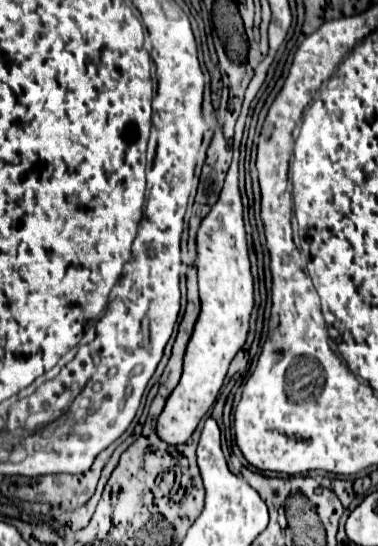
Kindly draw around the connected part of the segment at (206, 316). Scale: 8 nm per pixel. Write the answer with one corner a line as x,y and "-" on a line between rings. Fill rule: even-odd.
260,65
248,85
242,113
236,121
234,133
234,159
226,173
224,187
220,191
218,201
212,205
210,213
202,219
198,233
196,233
196,267
198,267
198,285
200,285
200,315
194,327
194,333
188,341
186,355
184,355
184,371
180,383
172,391
166,401
164,411
158,417
156,433
168,445
186,443
192,433
196,431
200,419
206,411
214,405
218,391
224,383
226,371
234,355
242,349
248,335
248,321
250,311
254,305
252,297
252,273
250,273
250,259
246,247
246,231
242,219
242,201
238,189
238,147
244,131
244,121
248,115
248,105
256,97
260,85
266,77
266,65

